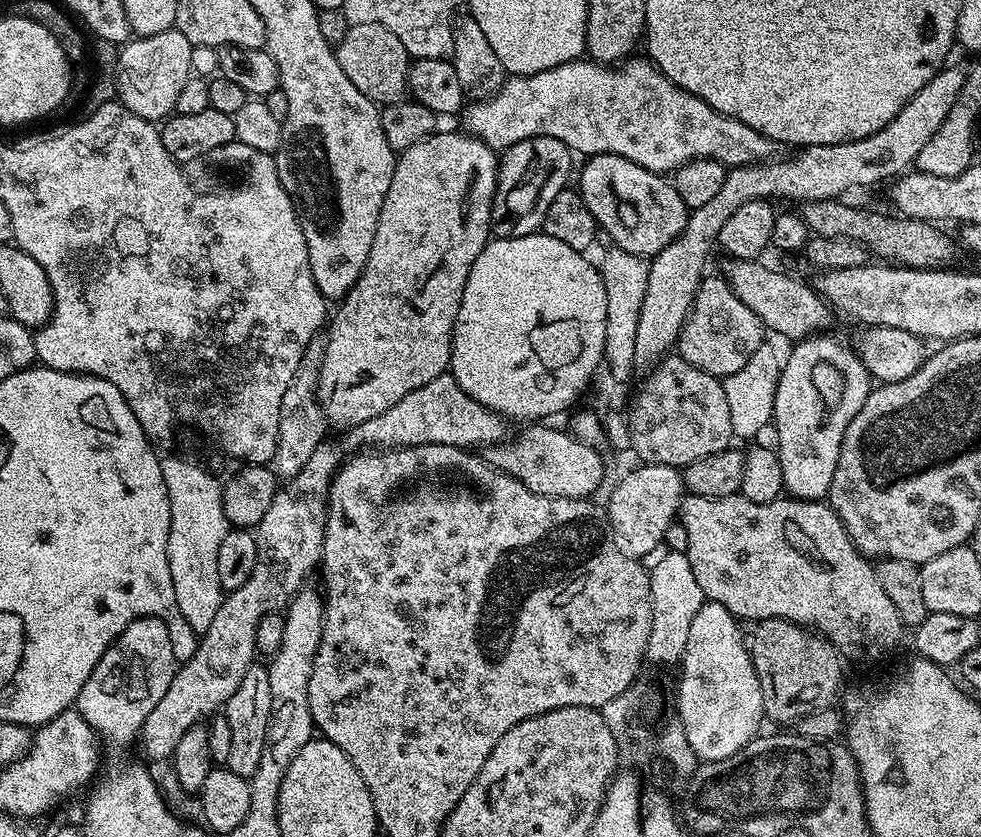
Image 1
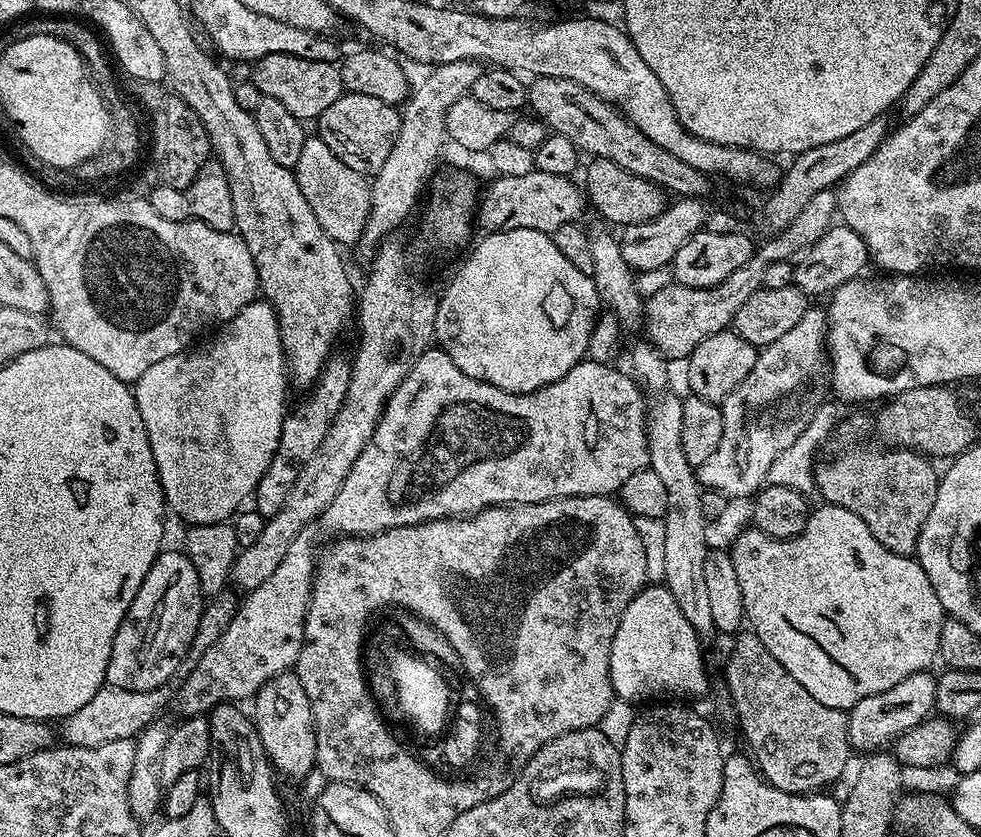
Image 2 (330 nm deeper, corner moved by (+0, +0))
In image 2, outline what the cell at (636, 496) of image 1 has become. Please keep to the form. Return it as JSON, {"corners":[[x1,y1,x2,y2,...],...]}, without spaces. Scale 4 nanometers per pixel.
{"corners":[[809,307,806,314,802,314,802,322,786,330,782,338,763,345,759,349,754,370,742,378,742,382,724,399,722,411,724,425,722,426,722,442,706,462,696,468,696,477,705,489,720,492,723,496,735,498,745,496,751,498,764,487,767,472,777,467,779,455,794,440,802,434,806,426,816,416,818,406,826,400,830,392,830,361,826,351,828,338,828,318,823,307]]}

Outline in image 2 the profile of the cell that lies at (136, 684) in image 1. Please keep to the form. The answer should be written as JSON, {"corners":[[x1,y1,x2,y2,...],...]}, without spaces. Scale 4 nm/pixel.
{"corners":[[161,551,146,574,126,618,114,634,110,662,104,675,111,687,122,690,154,690,175,677,176,668,193,647,196,631,202,628,202,593,198,574,183,551]]}

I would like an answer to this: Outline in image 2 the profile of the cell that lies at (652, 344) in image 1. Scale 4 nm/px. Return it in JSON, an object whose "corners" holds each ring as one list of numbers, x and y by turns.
{"corners":[[433,346,426,349,422,358,418,358,418,362,414,362,410,374,406,374,406,378,402,378,402,382,386,402,384,413,380,416,378,426,374,430,366,450,362,450,362,454,358,454,358,462,354,462,354,466,350,466,350,474,346,474,346,482,342,482,342,488,338,490,338,494,334,494,334,502,330,502,330,506,326,506,326,510,303,528,298,534,298,538,294,538,294,542,290,542,290,550,286,550,286,558,282,558,282,562,276,567,274,574,270,574,270,578,266,578,258,587,251,589,245,595,248,596,245,600,243,598,239,601,233,620,226,627,225,633,216,642,208,644,201,651,196,669,184,680,179,681,178,691,174,696,174,707,176,706,177,710,181,712,179,715,184,718,199,716,210,713,212,708,219,704,243,702,242,700,251,701,260,687,266,682,270,682,270,678,295,669,296,659,302,650,304,641,304,619,312,593,312,577,316,574,318,553,325,542,331,541,333,538,372,536,375,532,385,532,398,526,410,526,431,520,470,516,473,512,480,512,483,508,493,508,496,504,537,504,563,496,606,496,619,490,626,482,626,478,630,478,630,474,649,467,645,393,631,375,623,376,618,369,607,368,606,364,599,359,585,358,572,367,558,382,547,384,544,388,533,392,507,392,498,390,498,386,490,386,478,378,470,378,470,374,462,374,462,370,458,370,458,366,454,366,454,362,444,353,443,348]]}

